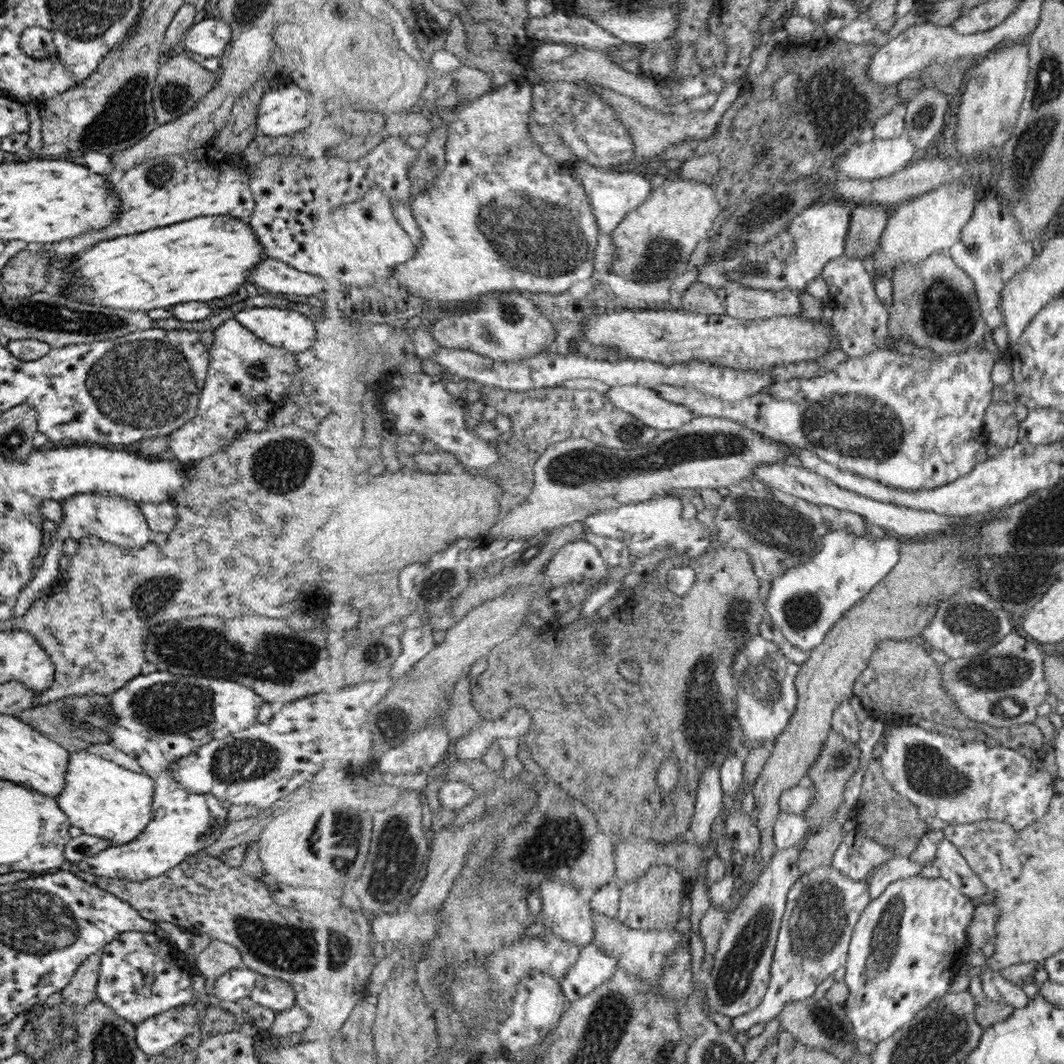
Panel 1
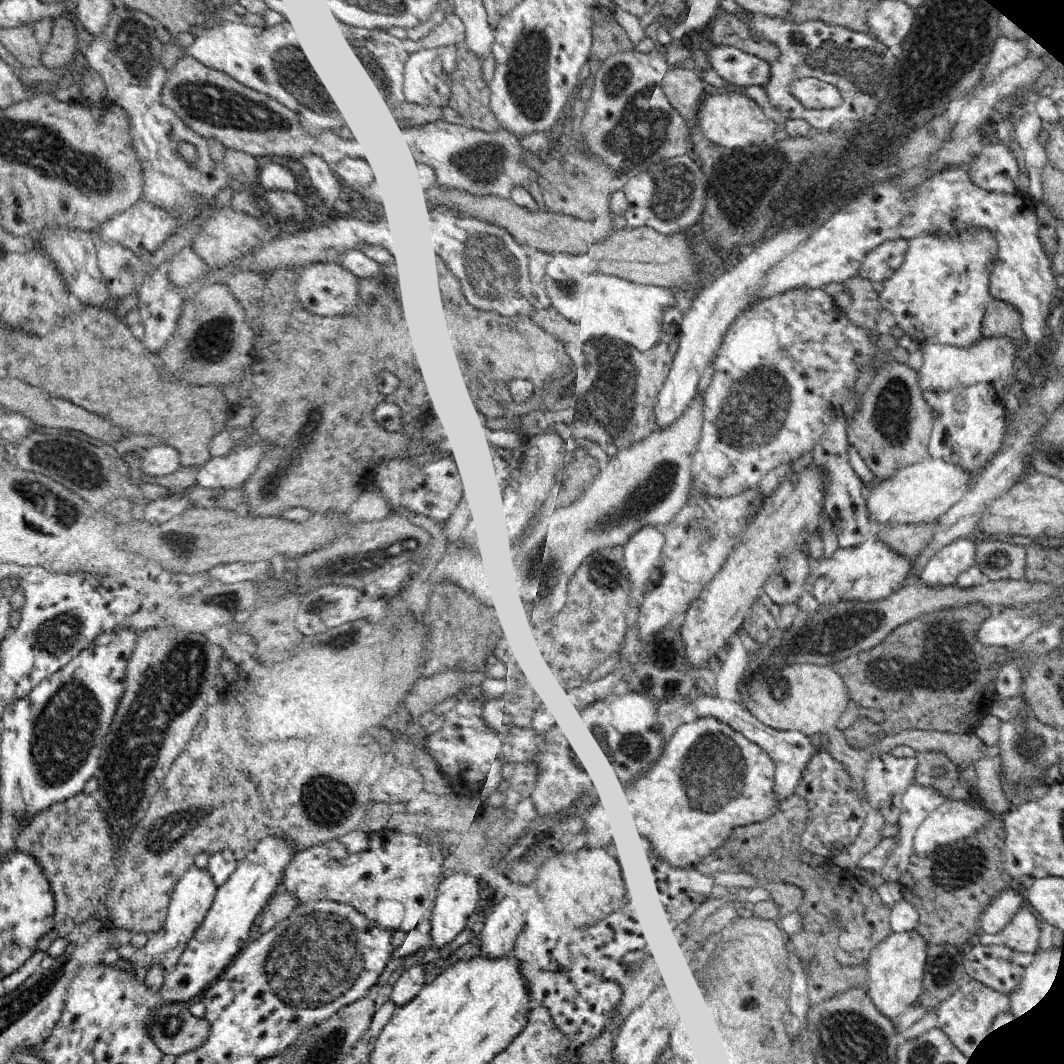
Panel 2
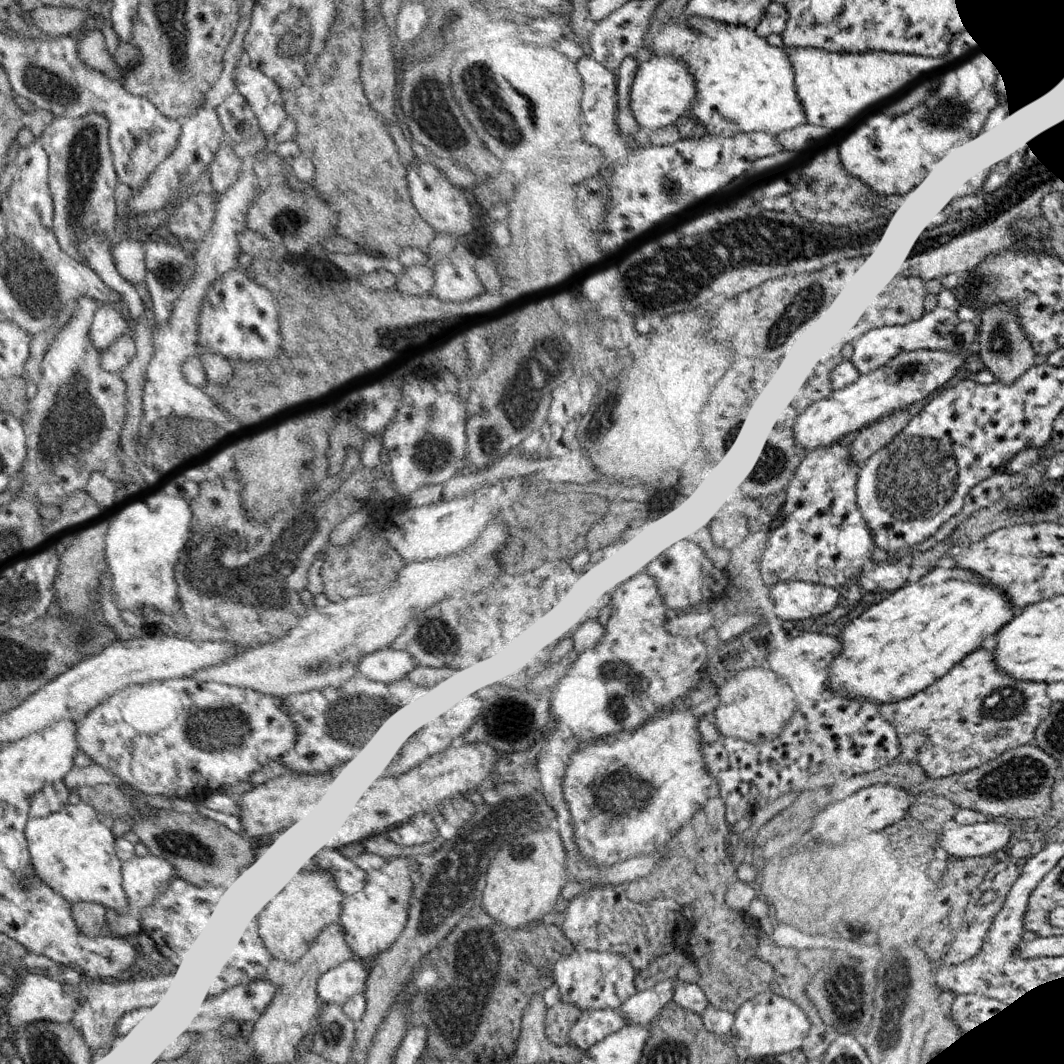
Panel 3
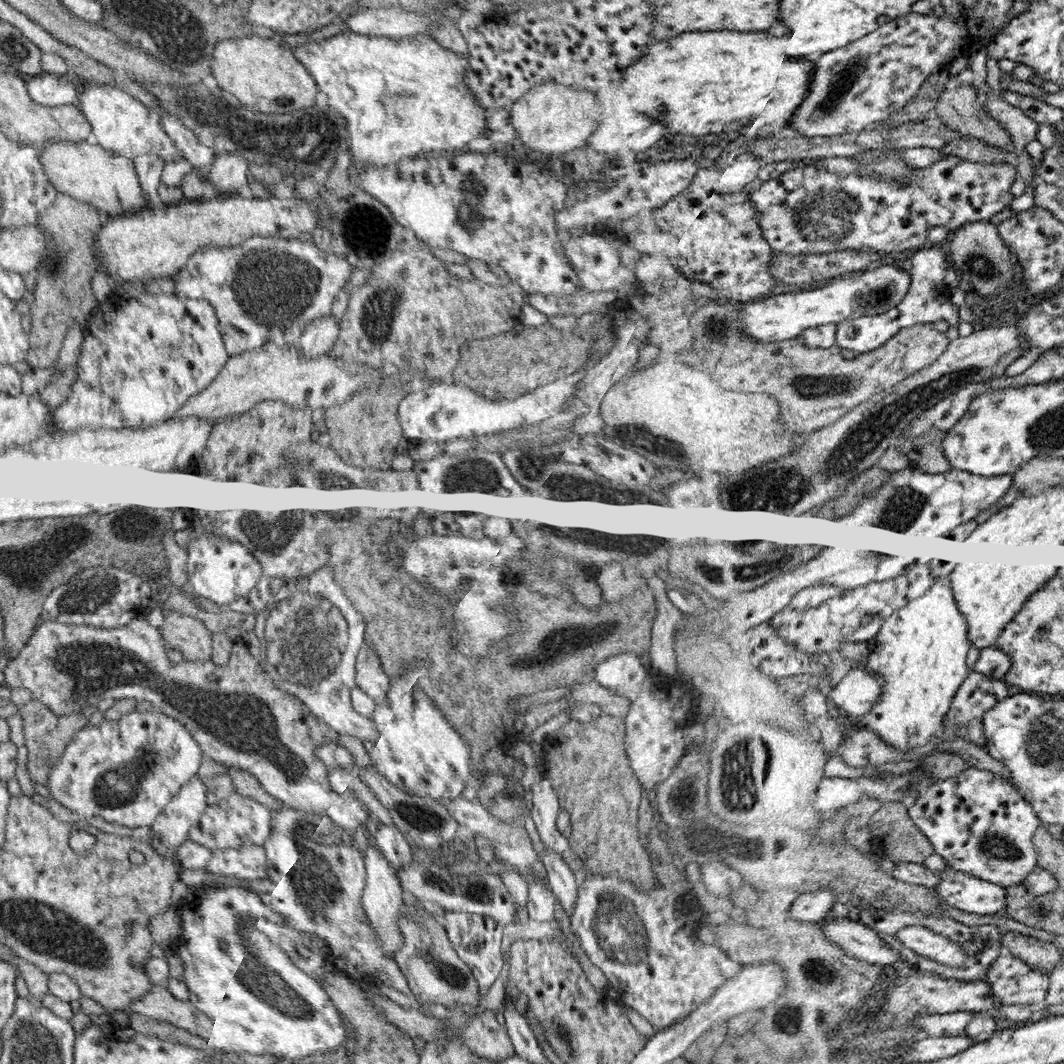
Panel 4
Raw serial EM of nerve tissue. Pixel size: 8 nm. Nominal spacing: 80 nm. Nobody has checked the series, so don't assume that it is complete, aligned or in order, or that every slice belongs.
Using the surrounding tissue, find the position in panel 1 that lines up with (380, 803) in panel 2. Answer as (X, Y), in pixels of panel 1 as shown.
(314, 429)

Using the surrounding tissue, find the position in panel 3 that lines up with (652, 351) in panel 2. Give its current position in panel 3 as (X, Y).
(181, 616)

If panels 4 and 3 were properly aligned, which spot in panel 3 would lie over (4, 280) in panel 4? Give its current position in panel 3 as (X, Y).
(123, 862)

